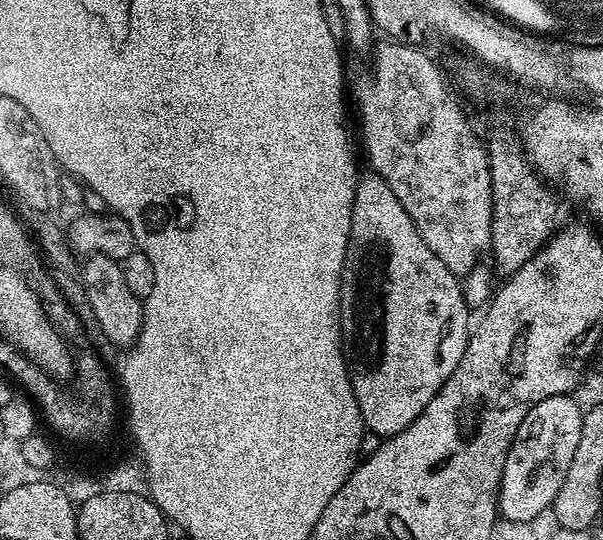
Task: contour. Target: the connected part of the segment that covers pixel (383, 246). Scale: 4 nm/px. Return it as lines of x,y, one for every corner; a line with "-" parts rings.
368,172
366,176
365,174
361,175
354,188
352,224
346,247
346,261
342,267
342,293
338,303
338,313
342,319
342,352
346,355
346,369
350,375
352,390
356,394
356,402
360,406
363,425
369,431
380,434
384,438
400,434
400,430
404,430
408,426
412,426
412,422
416,422
416,418
422,413
424,406
428,406
428,402
432,402
432,398
436,398
440,386
444,386
444,382
448,382
452,370
456,370
472,331
472,320
470,324
472,312
466,307
461,279
454,276
452,270
448,270
448,266
444,266
444,262
440,262
440,258
436,258
436,254
432,254
432,250
428,250
428,242
424,242
424,238
420,238
420,230
416,230
415,223
412,222
412,218
408,216
408,212
404,210
404,206
400,204
391,187
373,172

